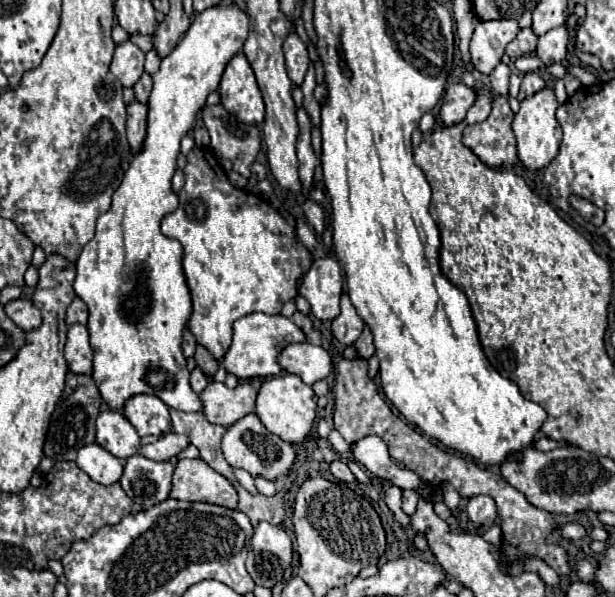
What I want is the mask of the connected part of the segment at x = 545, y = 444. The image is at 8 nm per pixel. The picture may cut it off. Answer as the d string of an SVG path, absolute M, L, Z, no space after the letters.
M538 432L536 434L536 441L534 441L534 445L533 445L534 448L543 452L547 452L547 451L550 451L552 449L555 449L557 447L562 447L562 446L564 446L562 443L546 437L541 432Z

